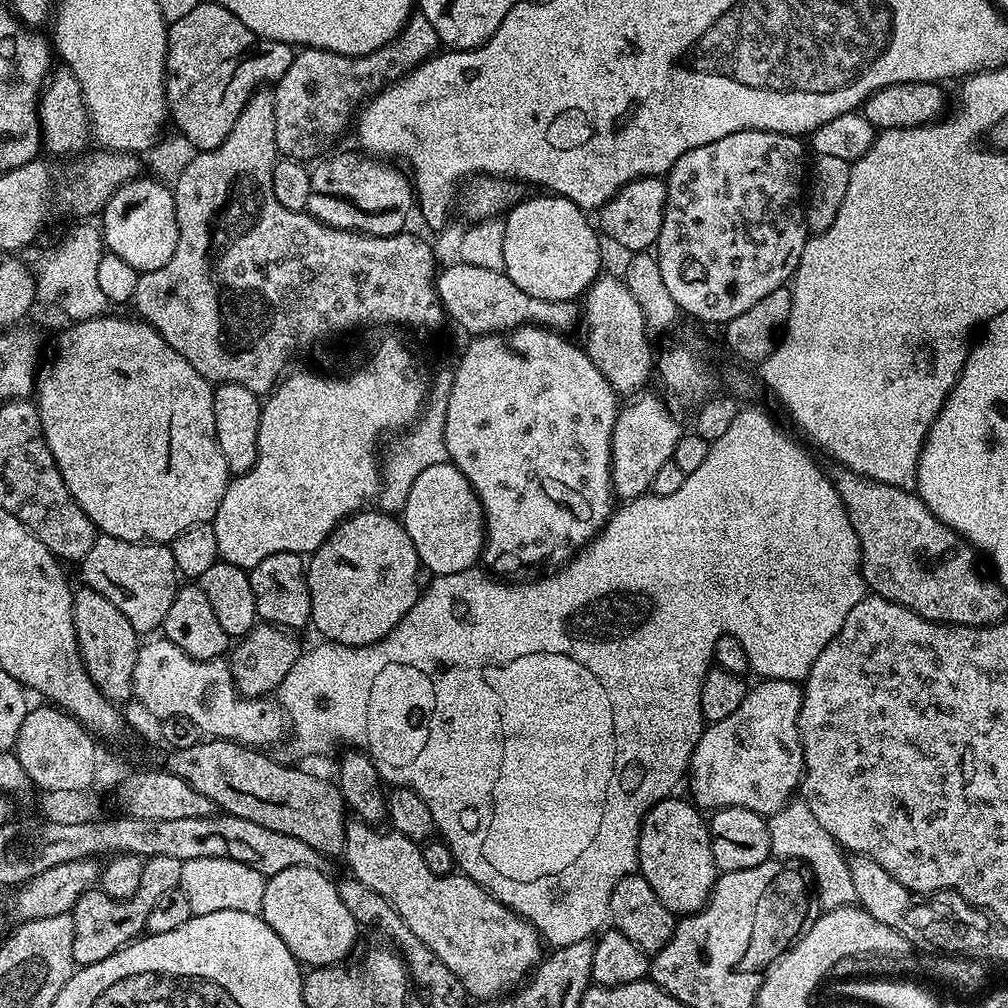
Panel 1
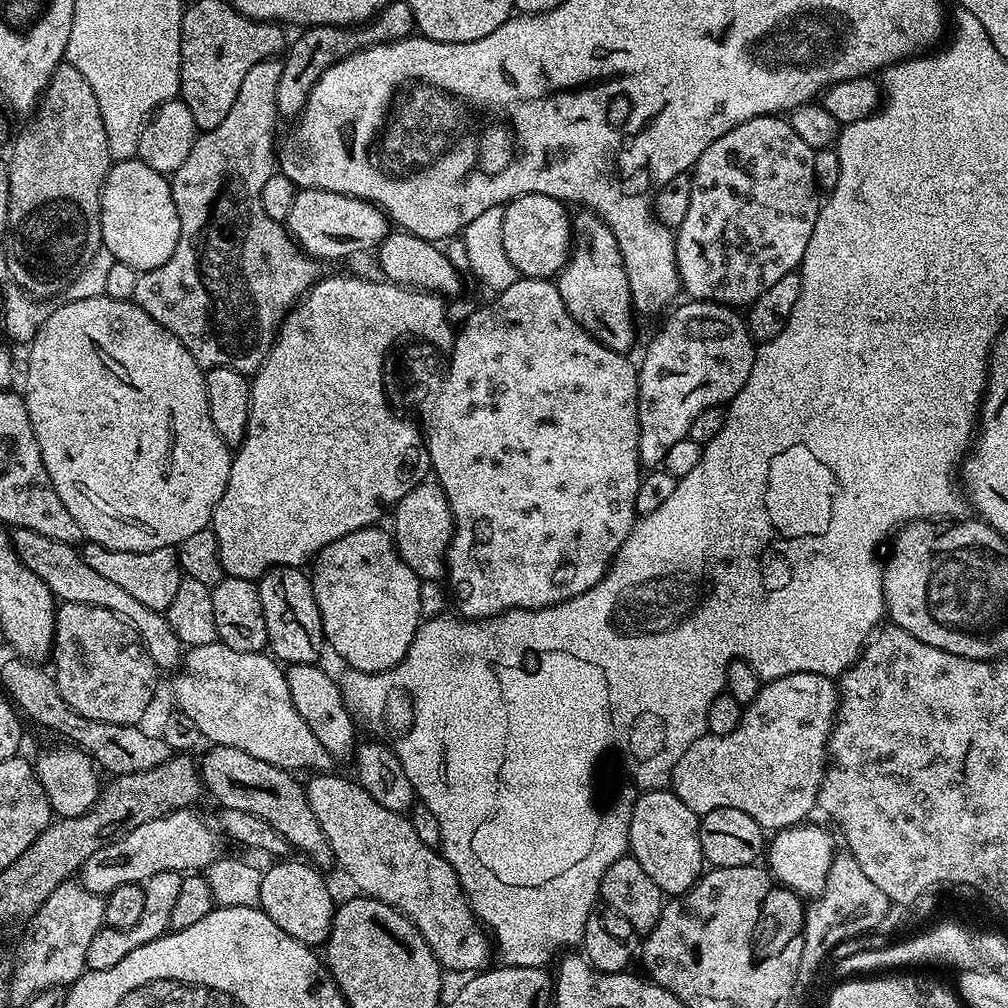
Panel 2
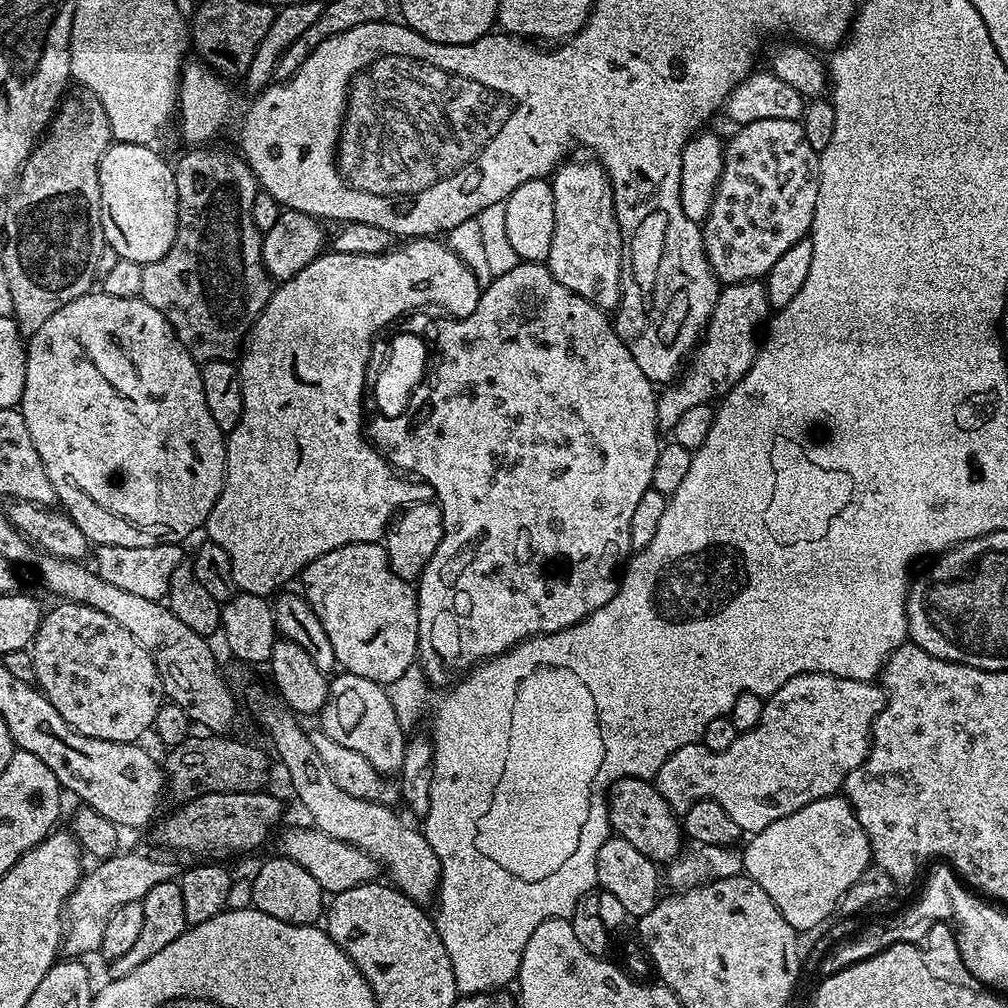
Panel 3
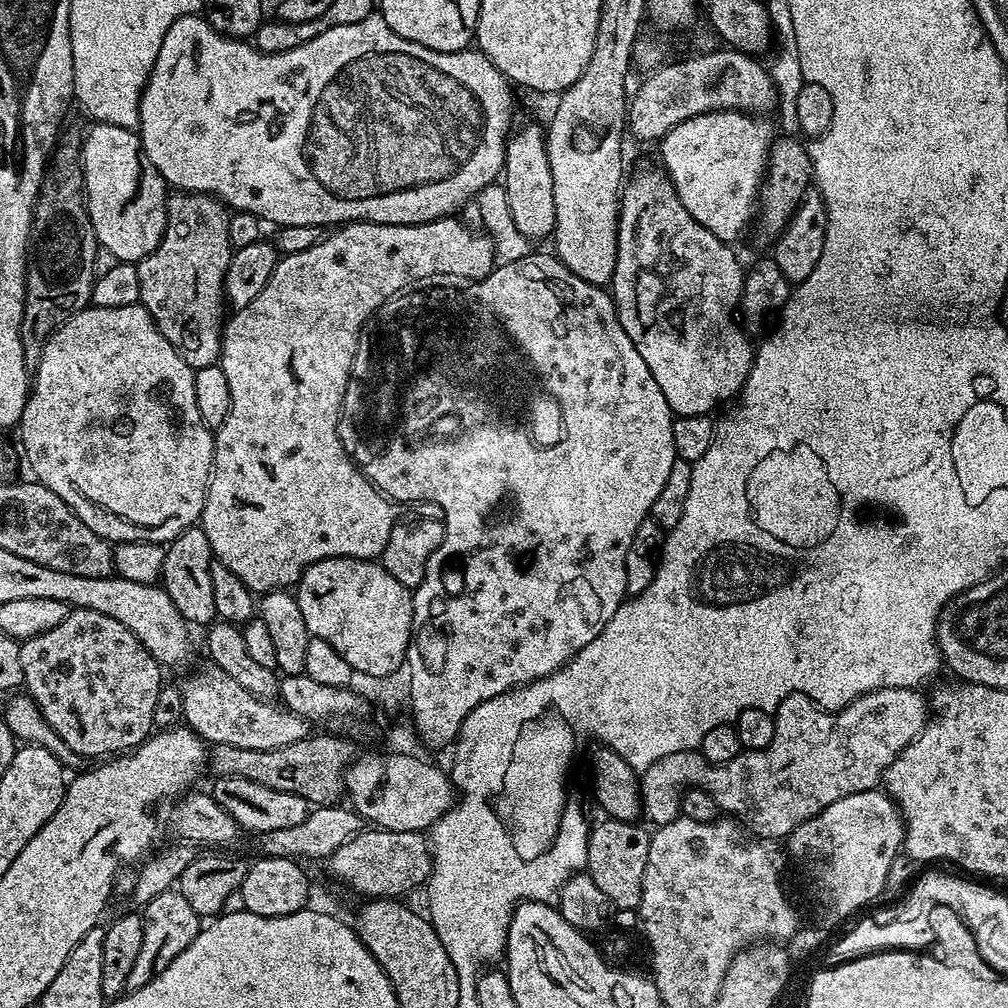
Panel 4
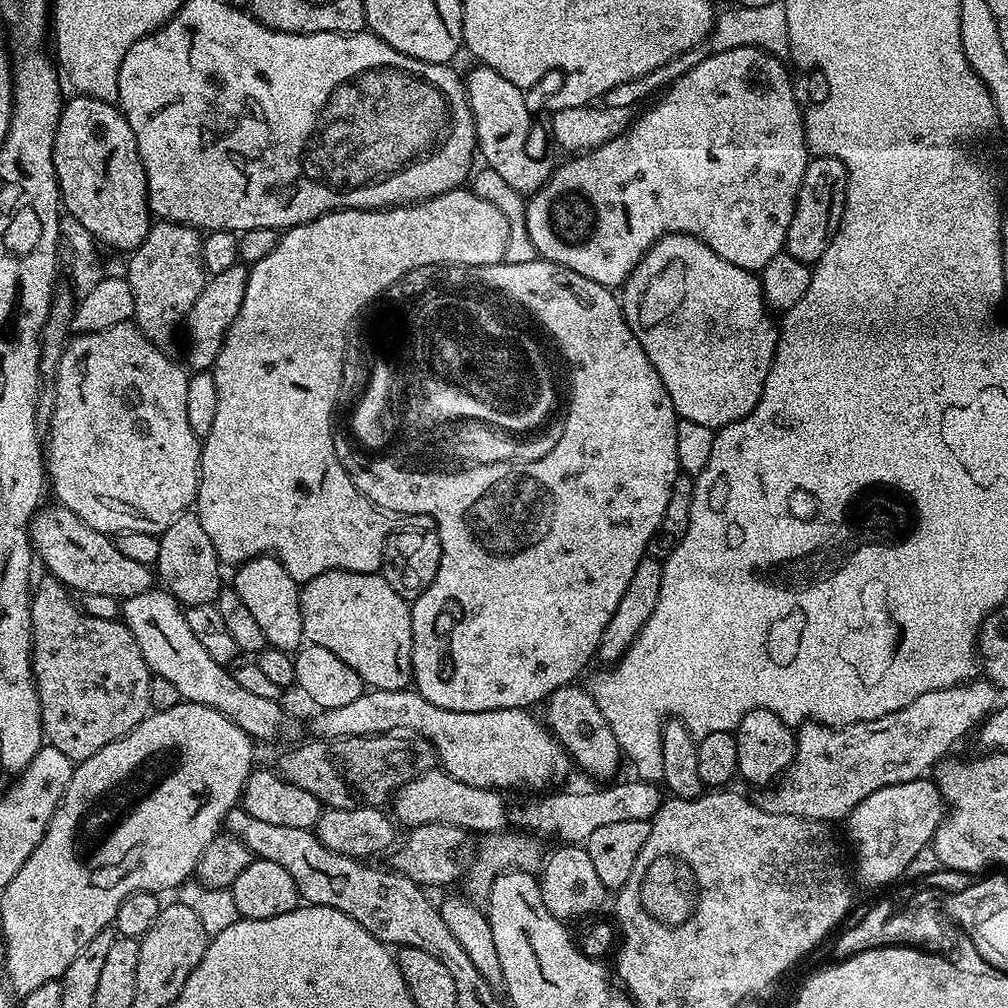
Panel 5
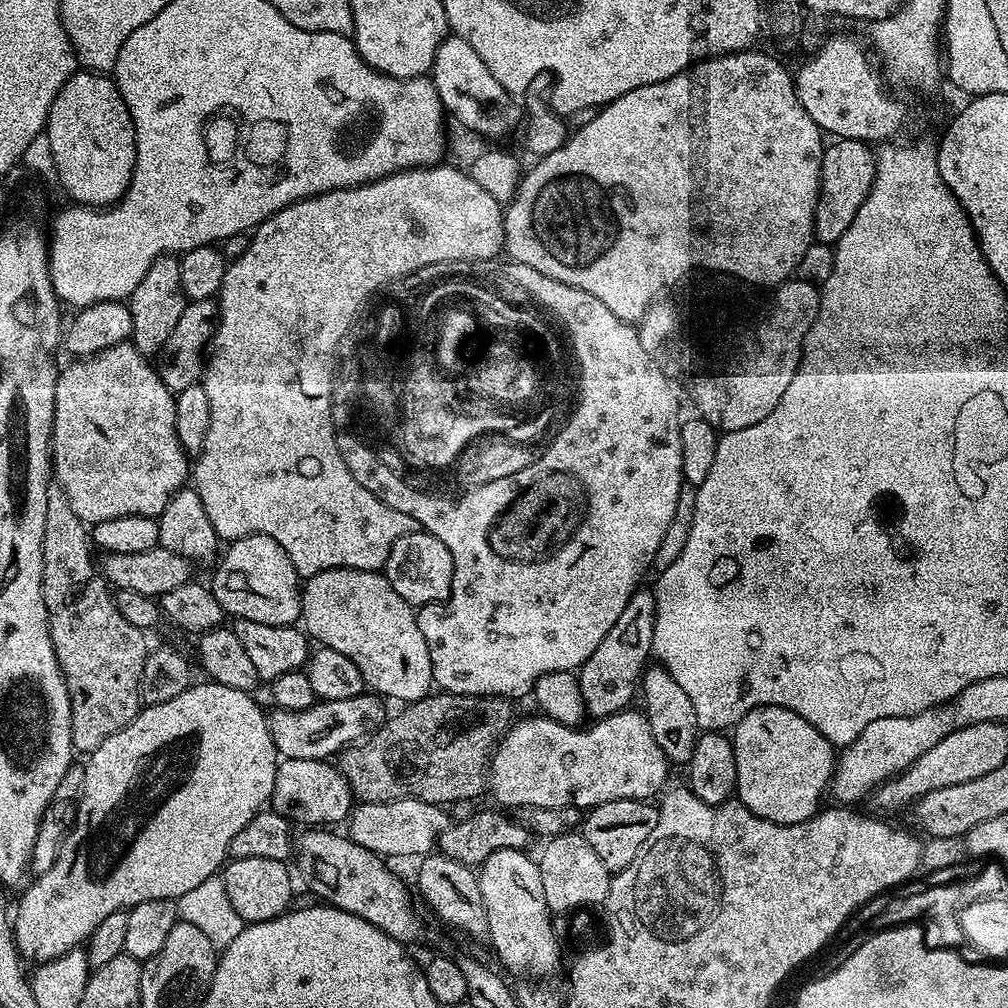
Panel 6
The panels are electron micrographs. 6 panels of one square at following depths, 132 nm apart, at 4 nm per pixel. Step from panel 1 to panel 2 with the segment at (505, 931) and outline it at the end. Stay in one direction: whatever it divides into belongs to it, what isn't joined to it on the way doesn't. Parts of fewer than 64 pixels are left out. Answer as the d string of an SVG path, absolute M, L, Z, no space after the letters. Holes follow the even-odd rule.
M316 774L313 775L312 781L307 781L306 791L308 793L308 801L310 802L310 810L314 810L314 818L318 818L318 826L322 826L322 834L326 834L326 842L330 842L330 850L332 851L332 859L340 868L357 884L359 891L365 896L372 896L376 900L381 900L384 904L388 904L391 908L398 909L404 917L407 918L412 925L422 934L422 938L426 938L426 942L430 946L430 950L436 955L436 961L439 962L441 969L452 972L464 972L463 974L475 974L489 963L488 960L488 944L490 948L490 936L483 924L476 919L472 912L472 907L468 905L468 898L464 894L464 889L460 887L460 878L456 871L450 866L450 862L445 860L443 855L437 849L426 846L418 839L418 834L414 834L414 826L411 819L407 815L395 812L394 810L386 810L386 806L378 806L378 802L374 802L374 798L370 798L370 794L366 794L366 790L355 779L347 780L344 776L336 776L337 774Z

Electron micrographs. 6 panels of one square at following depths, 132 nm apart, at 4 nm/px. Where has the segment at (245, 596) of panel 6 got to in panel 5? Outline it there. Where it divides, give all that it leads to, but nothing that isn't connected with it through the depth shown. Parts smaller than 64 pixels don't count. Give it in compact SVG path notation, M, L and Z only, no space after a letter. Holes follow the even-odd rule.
M271 554L253 556L235 569L236 593L242 598L246 610L254 614L254 622L262 626L265 641L282 652L295 653L301 647L304 635L304 619L300 613L298 581L284 568L283 562Z

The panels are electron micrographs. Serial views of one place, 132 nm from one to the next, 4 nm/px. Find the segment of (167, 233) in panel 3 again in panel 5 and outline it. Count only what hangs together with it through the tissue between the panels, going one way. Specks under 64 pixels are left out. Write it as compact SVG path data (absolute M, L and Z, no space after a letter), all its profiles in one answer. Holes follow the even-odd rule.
M79 94L71 98L60 111L52 151L63 207L101 245L135 250L146 238L150 213L148 183L134 130L115 103Z

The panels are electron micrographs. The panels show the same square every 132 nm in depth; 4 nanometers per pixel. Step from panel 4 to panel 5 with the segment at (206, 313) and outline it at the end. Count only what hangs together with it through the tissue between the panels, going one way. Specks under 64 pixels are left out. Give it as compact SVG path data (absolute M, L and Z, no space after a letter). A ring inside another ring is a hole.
M156 222L149 227L146 238L131 253L128 260L126 279L134 290L134 306L136 307L135 323L141 332L157 346L172 336L176 327L185 323L188 311L194 306L198 294L202 294L206 283L206 273L202 260L202 236L190 224L174 224L171 222Z

